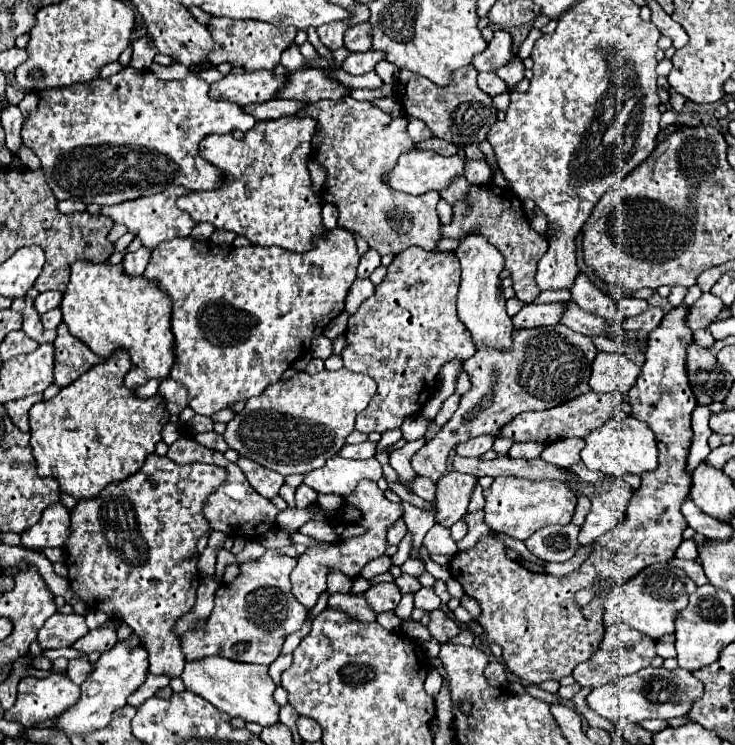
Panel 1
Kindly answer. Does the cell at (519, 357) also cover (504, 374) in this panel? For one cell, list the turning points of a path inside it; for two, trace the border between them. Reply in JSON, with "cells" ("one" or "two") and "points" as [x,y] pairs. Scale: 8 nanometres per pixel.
{"cells":"one","points":[[510,366]]}

